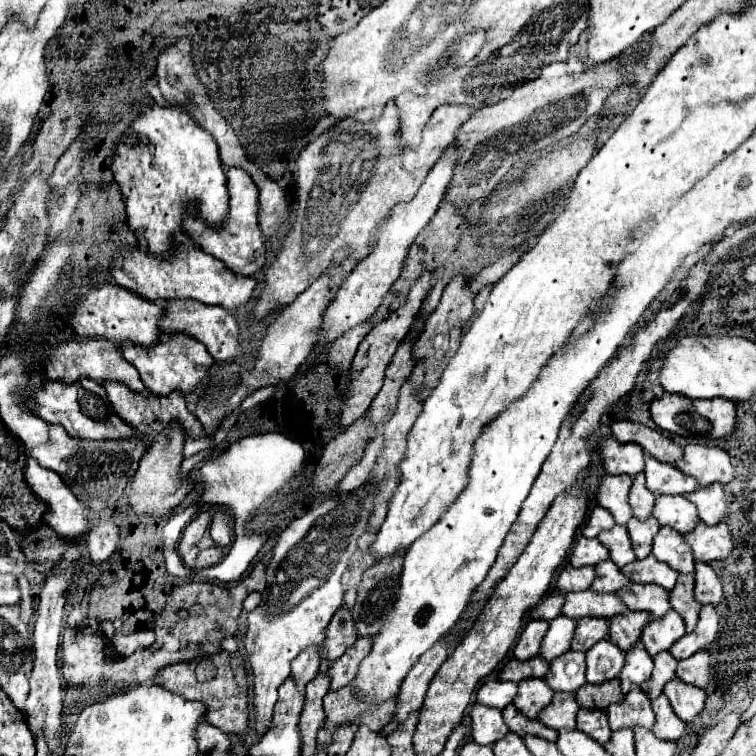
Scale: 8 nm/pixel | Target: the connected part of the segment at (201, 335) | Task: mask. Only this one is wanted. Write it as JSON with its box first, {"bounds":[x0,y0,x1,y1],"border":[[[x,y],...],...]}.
{"bounds":[159,300,241,362],"border":[[[171,300],[165,302],[165,310],[163,310],[163,320],[159,322],[163,332],[185,332],[191,338],[199,340],[205,344],[207,352],[219,362],[219,358],[235,358],[241,348],[239,348],[239,328],[237,322],[233,318],[233,314],[225,308],[207,308],[205,304],[197,304],[195,300]]]}

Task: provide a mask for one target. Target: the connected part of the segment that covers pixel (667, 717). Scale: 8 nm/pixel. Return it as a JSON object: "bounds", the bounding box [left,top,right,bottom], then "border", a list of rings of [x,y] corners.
{"bounds":[653,694,685,740],"border":[[[665,694],[653,700],[653,712],[655,712],[655,726],[653,726],[655,736],[659,736],[661,740],[679,740],[685,730],[685,722],[673,712]]]}

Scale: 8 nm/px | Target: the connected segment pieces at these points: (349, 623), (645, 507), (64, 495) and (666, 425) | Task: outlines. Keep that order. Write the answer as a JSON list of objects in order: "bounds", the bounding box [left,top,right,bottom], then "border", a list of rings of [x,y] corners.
[{"bounds":[319,608,357,660],"border":[[[341,608],[331,624],[325,630],[325,640],[323,640],[323,648],[319,650],[321,660],[337,660],[339,656],[345,654],[345,650],[357,640],[355,636],[355,622],[351,620],[351,614],[347,608]]]},{"bounds":[629,472,655,520],"border":[[[639,472],[633,478],[631,492],[629,492],[629,504],[631,504],[631,510],[633,510],[635,518],[645,520],[645,518],[651,516],[651,510],[655,506],[655,494],[645,488],[645,476],[643,476],[643,472]]]},{"bounds":[25,458,87,538],"border":[[[35,458],[27,460],[25,482],[47,504],[43,520],[65,538],[81,538],[87,530],[83,504],[69,492],[59,474],[39,466]]]},{"bounds":[651,392,735,438],"border":[[[665,392],[659,400],[651,402],[651,418],[653,422],[673,434],[685,436],[685,438],[697,438],[697,436],[707,436],[707,438],[723,438],[733,434],[735,430],[735,402],[723,400],[723,398],[711,398],[711,400],[691,400],[681,394],[669,394]]]}]

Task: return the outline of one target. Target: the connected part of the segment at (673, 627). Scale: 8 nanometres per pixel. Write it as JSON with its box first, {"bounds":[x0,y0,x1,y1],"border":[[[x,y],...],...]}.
{"bounds":[641,610,685,656],"border":[[[669,610],[667,616],[655,618],[643,628],[641,642],[645,644],[647,652],[651,656],[655,656],[655,654],[659,654],[663,650],[669,650],[671,644],[675,640],[679,640],[683,634],[685,634],[683,618],[675,610]]]}

